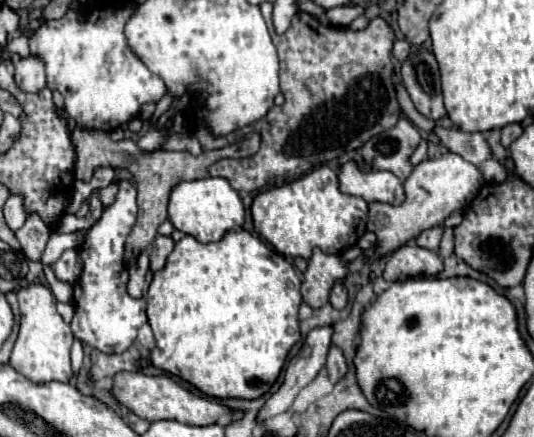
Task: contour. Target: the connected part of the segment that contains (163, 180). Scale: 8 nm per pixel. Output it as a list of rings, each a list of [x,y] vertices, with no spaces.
[[[75,128],[71,134],[73,146],[75,146],[75,178],[89,182],[93,172],[101,166],[115,166],[115,168],[127,168],[133,178],[137,180],[137,204],[139,204],[139,216],[137,216],[137,224],[133,228],[133,232],[127,238],[127,254],[131,252],[131,258],[137,258],[143,250],[137,248],[145,248],[149,246],[155,236],[157,236],[157,228],[167,220],[167,202],[169,202],[169,194],[171,190],[183,182],[183,180],[197,180],[197,178],[205,178],[209,174],[209,166],[215,164],[221,158],[247,158],[253,156],[259,150],[259,142],[261,136],[259,132],[251,132],[247,134],[243,140],[229,144],[225,148],[219,150],[205,150],[199,156],[193,156],[189,152],[163,152],[163,150],[153,150],[153,152],[145,152],[141,150],[133,140],[121,140],[121,142],[113,142],[111,136],[107,132],[97,132],[97,130],[83,130],[83,128]]]

